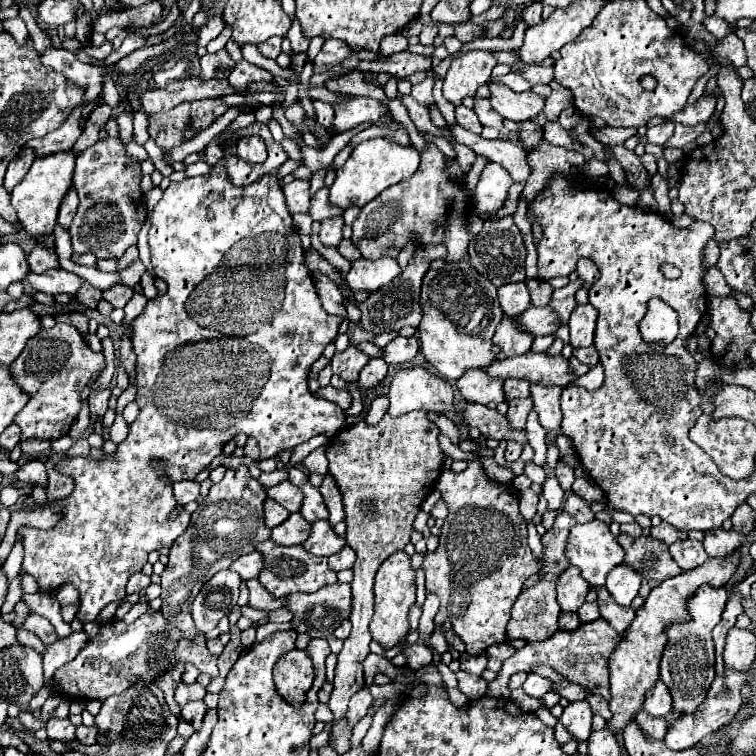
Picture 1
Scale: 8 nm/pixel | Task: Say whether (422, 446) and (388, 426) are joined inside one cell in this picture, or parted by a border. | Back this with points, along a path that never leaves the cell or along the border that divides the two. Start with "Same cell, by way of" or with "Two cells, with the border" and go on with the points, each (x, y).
Same cell, by way of (403, 439)

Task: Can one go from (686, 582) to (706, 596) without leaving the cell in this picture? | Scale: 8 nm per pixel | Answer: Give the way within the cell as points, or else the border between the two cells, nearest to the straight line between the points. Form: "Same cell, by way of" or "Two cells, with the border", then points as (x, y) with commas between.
Two cells, with the border (669, 637), (667, 631), (671, 625), (685, 624), (690, 621), (689, 601), (695, 596), (697, 589), (701, 585), (708, 585), (717, 589), (725, 588)

